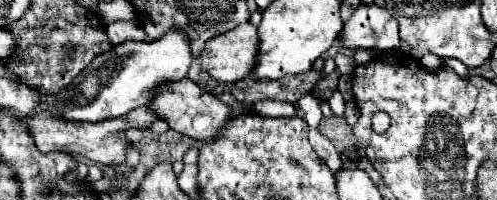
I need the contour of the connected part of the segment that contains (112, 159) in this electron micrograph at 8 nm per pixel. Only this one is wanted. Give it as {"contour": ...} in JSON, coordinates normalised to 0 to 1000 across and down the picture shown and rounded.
{"contour":[[[276,535],[264,565],[256,565],[252,585],[235,585],[235,595],[219,595],[219,605],[203,605],[191,625],[159,625],[159,615],[139,615],[115,585],[103,585],[99,565],[82,565],[70,595],[54,605],[54,645],[62,665],[62,685],[70,695],[70,725],[82,765],[103,765],[103,755],[127,755],[127,765],[163,765],[175,795],[203,815],[203,825],[223,825],[235,835],[256,795],[256,735],[264,735],[264,705],[256,705],[252,655],[272,635],[272,645],[292,645],[296,625],[304,625],[308,605],[316,605],[316,585],[308,565],[300,565],[296,535]]]}

